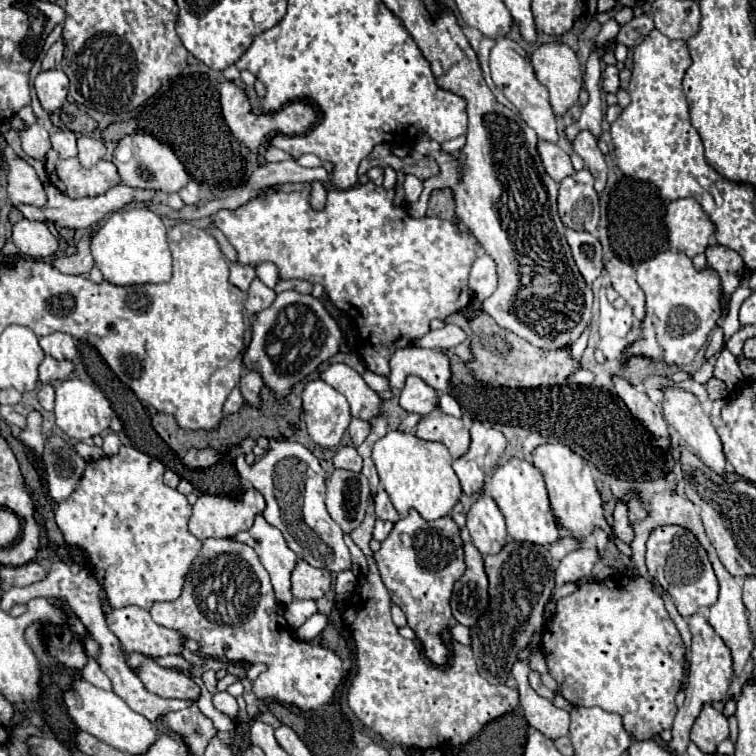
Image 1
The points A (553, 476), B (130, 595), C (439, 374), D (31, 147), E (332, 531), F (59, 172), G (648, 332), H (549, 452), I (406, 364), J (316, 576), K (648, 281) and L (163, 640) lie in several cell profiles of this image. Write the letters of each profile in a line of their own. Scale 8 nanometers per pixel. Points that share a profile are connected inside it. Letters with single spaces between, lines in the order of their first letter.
A H
B
C I
D
E
F
G K
J
L

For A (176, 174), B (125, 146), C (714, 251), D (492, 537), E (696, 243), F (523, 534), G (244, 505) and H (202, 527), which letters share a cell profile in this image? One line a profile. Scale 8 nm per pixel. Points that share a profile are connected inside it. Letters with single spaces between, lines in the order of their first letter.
A B
C
D
E
F
G H

